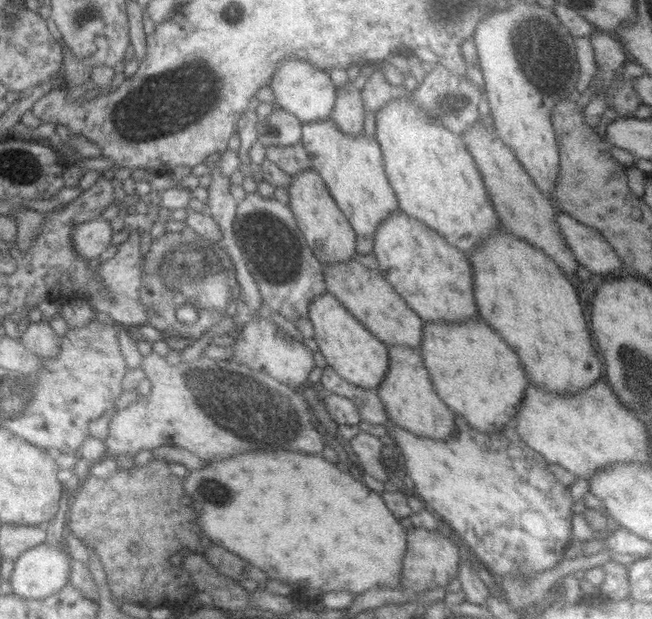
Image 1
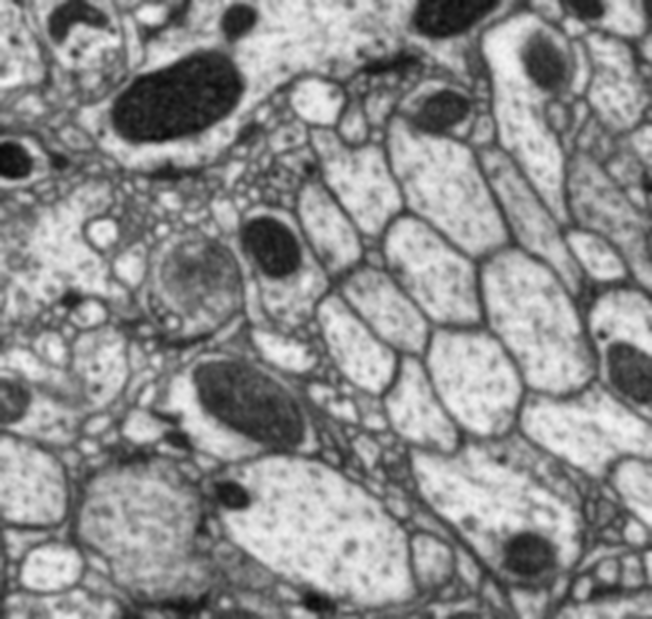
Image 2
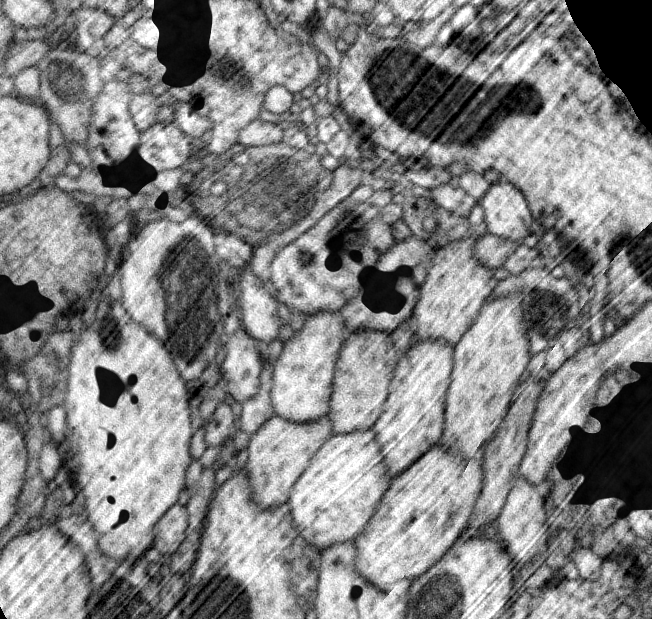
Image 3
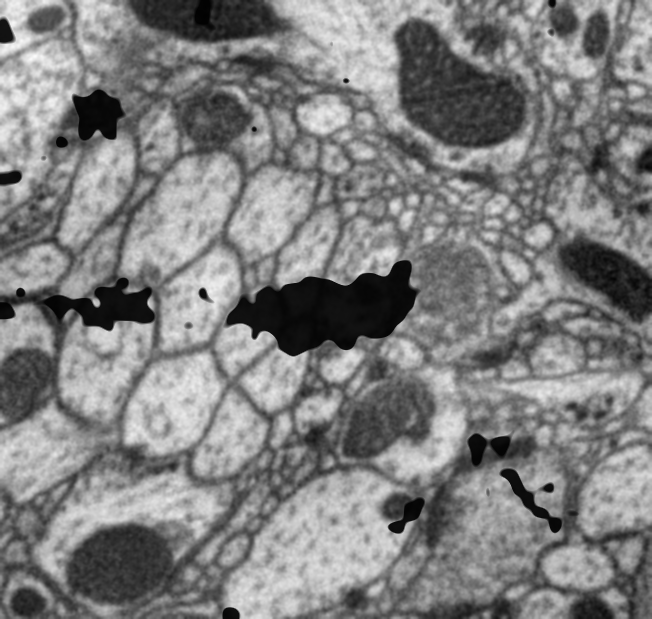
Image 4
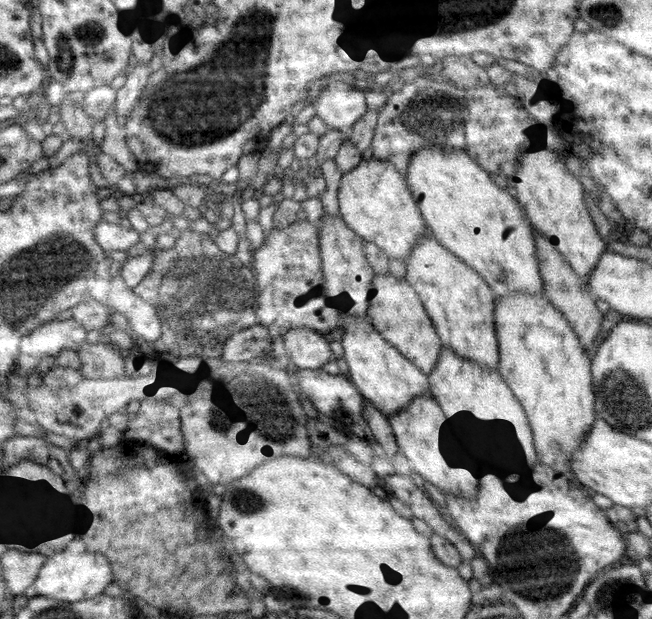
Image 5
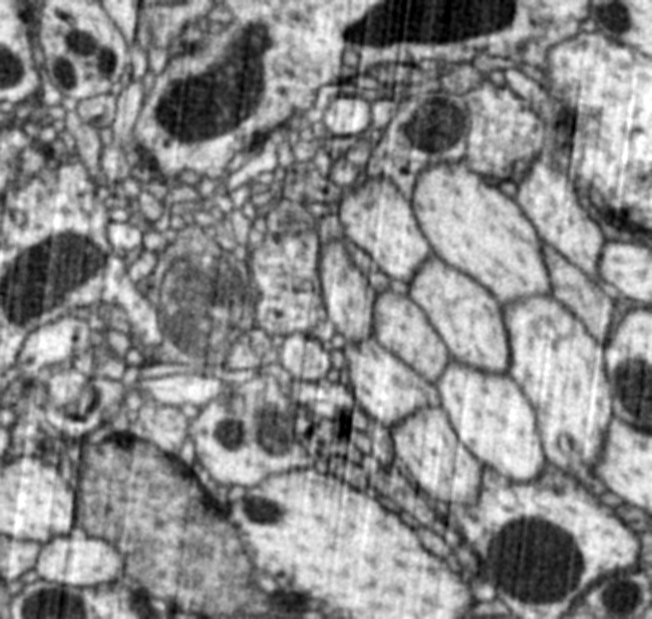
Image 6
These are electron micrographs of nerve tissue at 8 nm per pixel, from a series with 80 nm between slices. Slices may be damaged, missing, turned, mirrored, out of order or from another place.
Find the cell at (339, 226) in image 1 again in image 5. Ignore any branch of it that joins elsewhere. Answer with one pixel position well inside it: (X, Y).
(347, 275)

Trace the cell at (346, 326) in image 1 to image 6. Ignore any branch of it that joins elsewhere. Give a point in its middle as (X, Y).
(385, 388)

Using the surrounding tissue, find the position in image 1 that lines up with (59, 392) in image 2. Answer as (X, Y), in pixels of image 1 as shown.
(53, 391)

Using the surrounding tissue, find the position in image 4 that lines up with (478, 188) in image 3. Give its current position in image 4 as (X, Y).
(368, 122)

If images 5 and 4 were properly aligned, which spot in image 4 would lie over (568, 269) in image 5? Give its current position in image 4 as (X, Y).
(82, 260)

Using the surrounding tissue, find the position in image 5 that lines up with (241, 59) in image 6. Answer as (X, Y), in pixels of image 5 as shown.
(245, 56)

